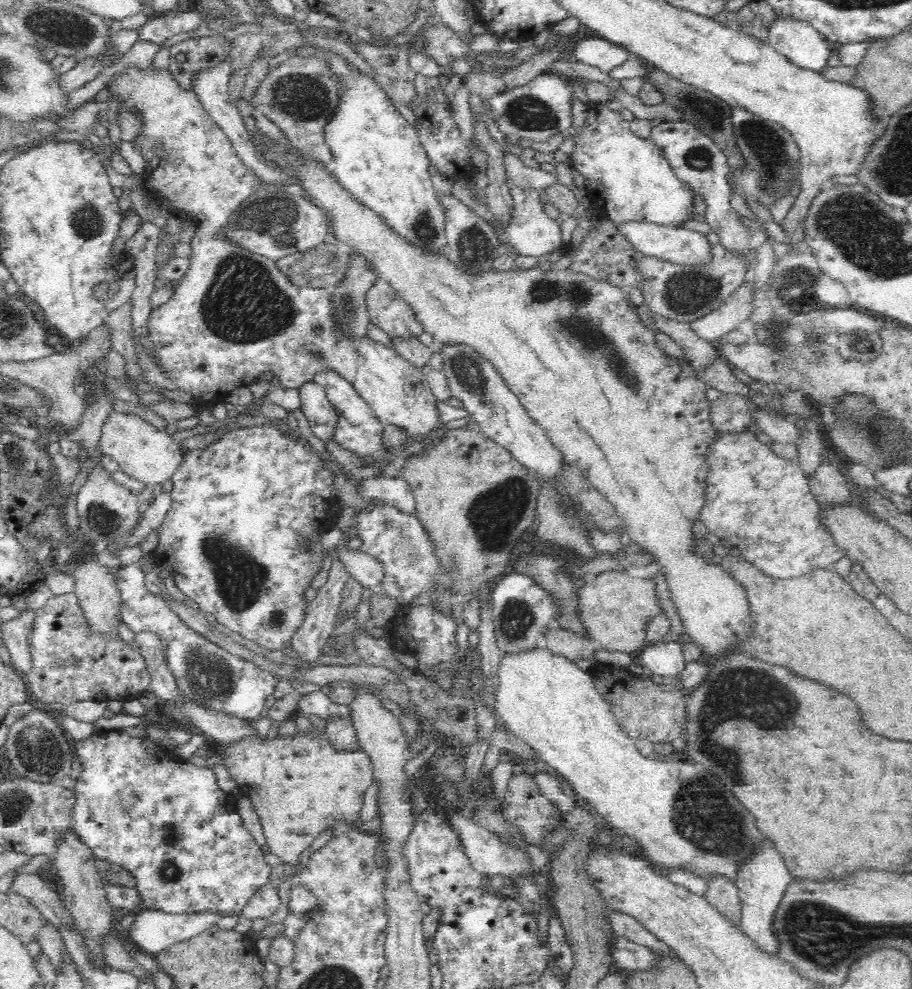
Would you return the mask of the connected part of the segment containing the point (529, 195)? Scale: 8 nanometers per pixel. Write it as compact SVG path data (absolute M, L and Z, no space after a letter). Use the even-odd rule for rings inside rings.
M511 186L511 195L514 203L512 222L497 232L502 243L510 243L518 249L522 256L546 256L550 252L562 247L562 231L560 225L544 211L545 195L540 194L539 188Z

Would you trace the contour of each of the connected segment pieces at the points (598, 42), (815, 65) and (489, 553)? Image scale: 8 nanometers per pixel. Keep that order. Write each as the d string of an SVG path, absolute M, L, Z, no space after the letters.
M600 38L578 41L573 49L576 60L595 66L604 74L624 64L631 54L626 47Z
M777 16L768 27L768 43L778 54L785 56L792 64L805 71L821 72L828 66L827 60L834 53L828 41L808 23L786 20L781 16Z
M474 425L447 430L438 442L430 444L430 446L427 446L420 453L406 458L401 475L413 492L416 501L416 515L422 528L424 528L429 539L432 541L433 551L439 560L439 572L441 574L455 575L450 588L453 594L461 594L467 600L472 597L480 599L480 594L482 594L484 588L490 588L491 592L494 584L504 574L511 571L513 559L510 554L512 554L514 549L514 544L524 534L524 530L534 524L534 518L536 518L537 514L537 498L541 491L540 482L542 482L542 476L532 473L530 469L512 455L512 452L500 446L492 438L486 436L484 431Z

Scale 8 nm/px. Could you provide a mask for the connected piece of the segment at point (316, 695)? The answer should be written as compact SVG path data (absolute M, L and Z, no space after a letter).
M313 691L306 693L299 700L298 714L307 716L314 714L318 716L322 722L330 722L330 720L338 720L344 718L352 721L352 707L350 705L338 704L322 691Z

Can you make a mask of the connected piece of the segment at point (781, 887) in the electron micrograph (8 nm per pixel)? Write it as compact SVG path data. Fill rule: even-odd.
M768 840L768 844L764 844L763 848L764 850L760 848L758 854L740 870L736 879L741 900L741 923L738 927L749 940L752 940L760 952L776 956L780 952L781 943L774 931L774 916L790 884L791 877L774 844Z

